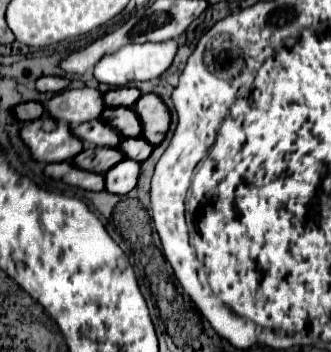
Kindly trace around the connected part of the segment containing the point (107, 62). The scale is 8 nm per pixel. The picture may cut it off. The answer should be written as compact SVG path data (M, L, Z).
M176 40L128 44L112 56L104 56L94 68L94 78L110 86L126 86L134 80L152 80L168 70L176 48Z

